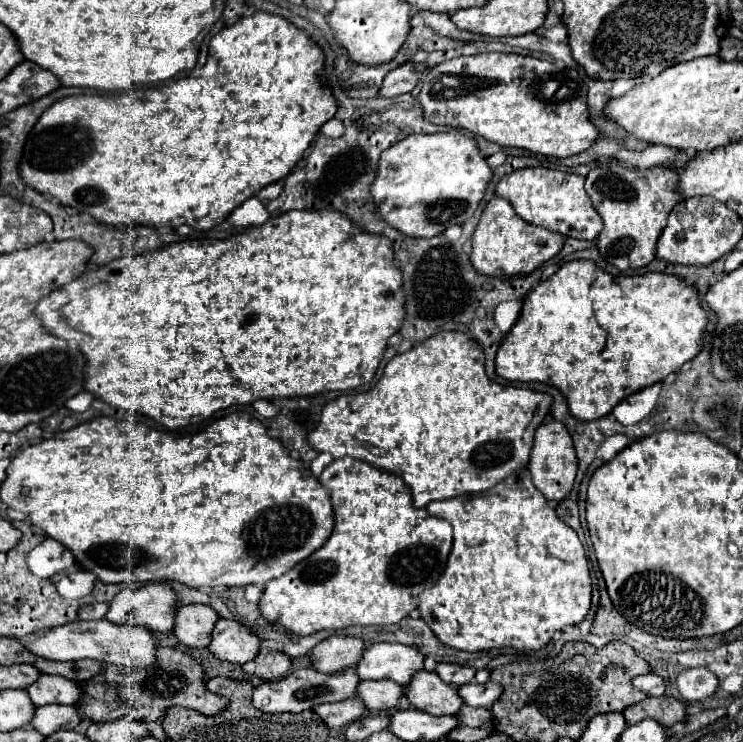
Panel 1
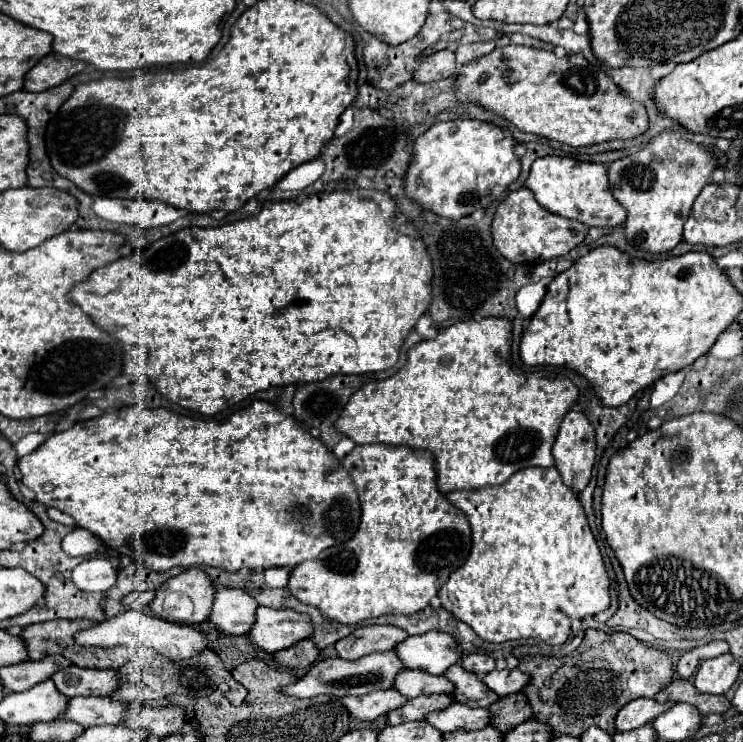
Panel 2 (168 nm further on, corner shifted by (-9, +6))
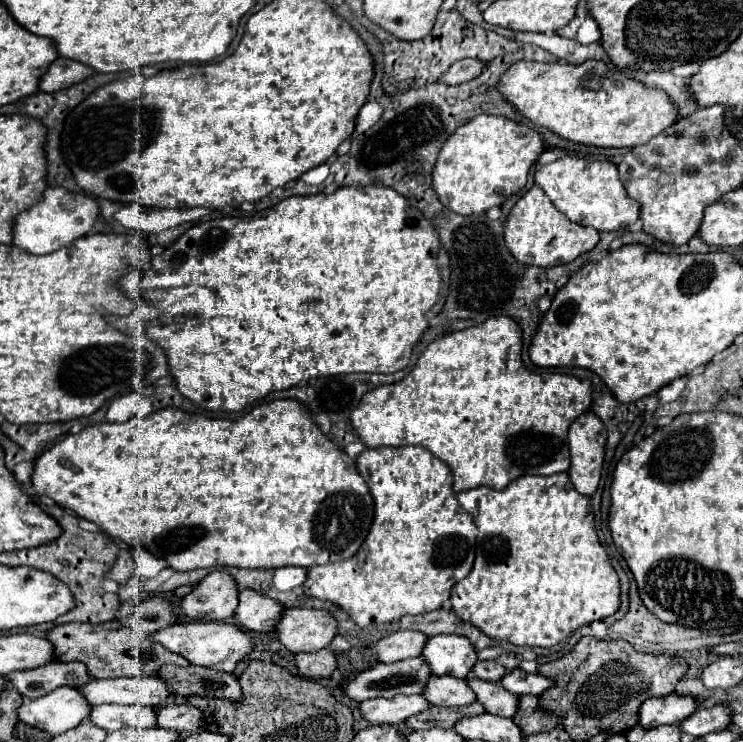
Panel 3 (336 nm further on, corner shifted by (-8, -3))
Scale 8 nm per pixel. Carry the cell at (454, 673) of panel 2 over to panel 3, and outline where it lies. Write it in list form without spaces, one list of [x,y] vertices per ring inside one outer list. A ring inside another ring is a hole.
[[[469,680],[469,686],[477,694],[477,700],[485,706],[489,714],[511,718],[515,708],[519,706],[519,696],[507,692],[499,682],[483,682],[483,680]]]

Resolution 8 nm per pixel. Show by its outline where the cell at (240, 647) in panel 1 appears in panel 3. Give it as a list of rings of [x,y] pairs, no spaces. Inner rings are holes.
[[[289,608],[283,612],[281,622],[277,624],[279,642],[291,652],[315,652],[315,646],[329,646],[337,634],[337,620],[327,610],[311,610],[311,608]]]

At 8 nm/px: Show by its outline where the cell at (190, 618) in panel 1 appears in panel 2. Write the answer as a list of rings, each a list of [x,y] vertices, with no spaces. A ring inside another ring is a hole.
[[[218,589],[208,617],[224,635],[244,635],[252,627],[256,601],[242,589]]]

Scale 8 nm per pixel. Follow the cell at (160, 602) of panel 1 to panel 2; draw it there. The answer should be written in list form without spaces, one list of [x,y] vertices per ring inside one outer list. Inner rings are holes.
[[[200,569],[182,571],[180,575],[168,579],[168,583],[162,583],[156,589],[154,601],[150,603],[150,609],[154,615],[164,617],[164,619],[168,619],[168,613],[164,611],[164,597],[168,593],[184,593],[190,599],[192,611],[184,617],[182,623],[194,625],[194,623],[206,621],[210,607],[212,607],[212,601],[214,601],[214,585],[204,571],[200,571]]]

